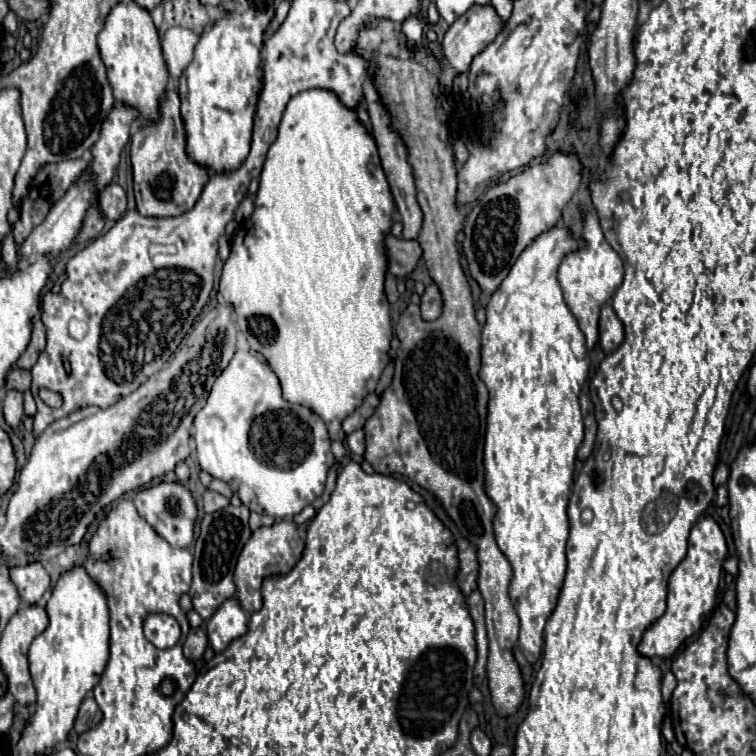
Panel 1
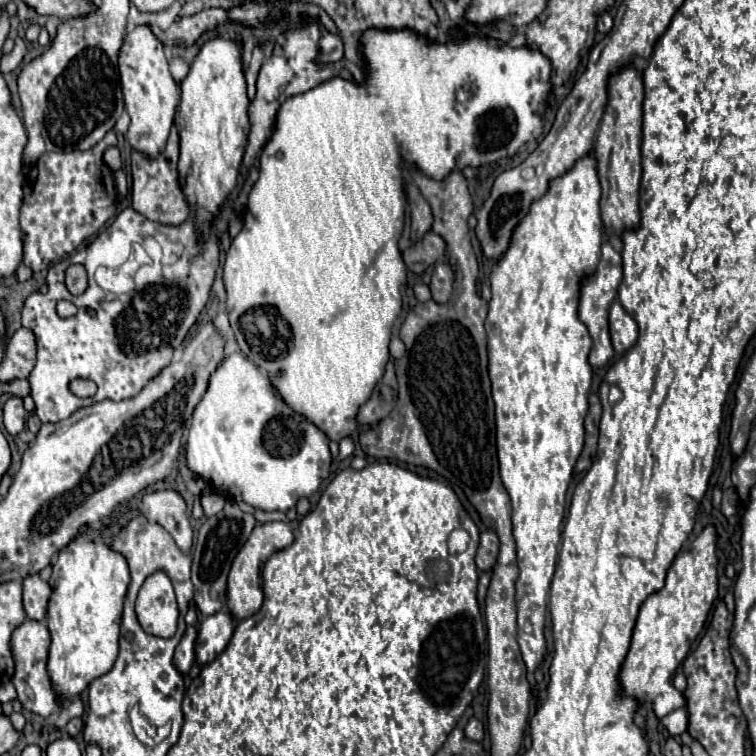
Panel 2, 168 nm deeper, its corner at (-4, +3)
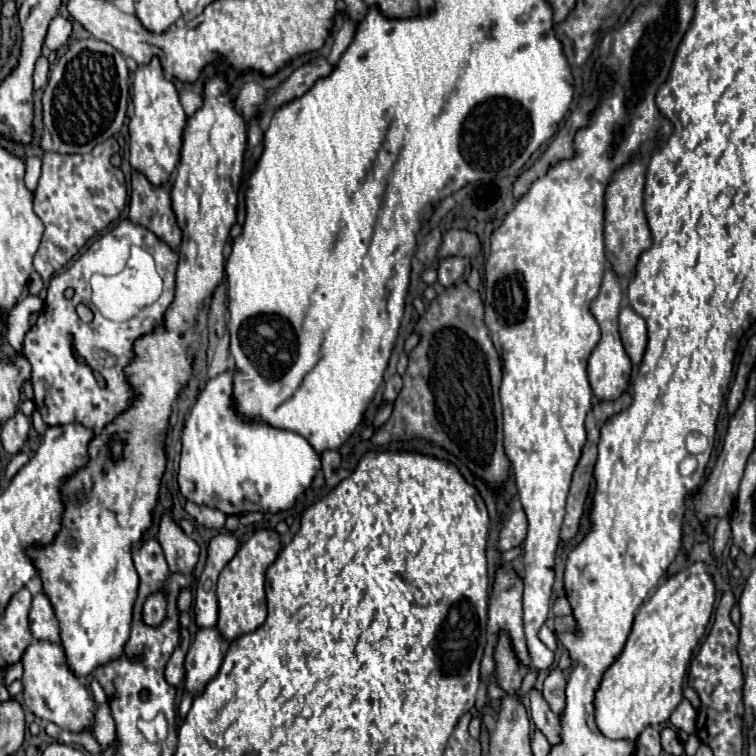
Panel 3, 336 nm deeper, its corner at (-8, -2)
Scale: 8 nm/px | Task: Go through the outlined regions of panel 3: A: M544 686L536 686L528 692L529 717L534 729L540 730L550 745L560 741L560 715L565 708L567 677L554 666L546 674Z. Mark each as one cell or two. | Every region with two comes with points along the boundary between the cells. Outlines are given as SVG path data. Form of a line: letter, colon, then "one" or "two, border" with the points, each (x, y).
A: two, border (539, 687), (549, 707), (559, 715)

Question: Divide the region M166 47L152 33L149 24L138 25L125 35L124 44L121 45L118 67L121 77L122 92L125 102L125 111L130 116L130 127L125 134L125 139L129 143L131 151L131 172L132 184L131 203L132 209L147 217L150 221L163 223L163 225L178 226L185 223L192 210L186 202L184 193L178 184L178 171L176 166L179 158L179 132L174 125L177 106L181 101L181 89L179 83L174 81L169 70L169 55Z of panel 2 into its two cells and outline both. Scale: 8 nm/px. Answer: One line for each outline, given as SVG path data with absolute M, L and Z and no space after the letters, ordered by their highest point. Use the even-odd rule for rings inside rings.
M149 24L138 25L125 35L121 45L118 67L121 77L125 111L130 116L130 127L125 134L130 150L155 159L164 152L169 133L173 128L181 101L179 83L174 81L169 70L169 55L166 47L152 33Z
M174 125L169 133L163 153L155 159L148 159L143 153L131 151L132 209L147 217L150 221L163 223L163 225L178 226L185 223L192 210L186 202L184 193L178 184L178 171L176 166L179 158L179 132Z

